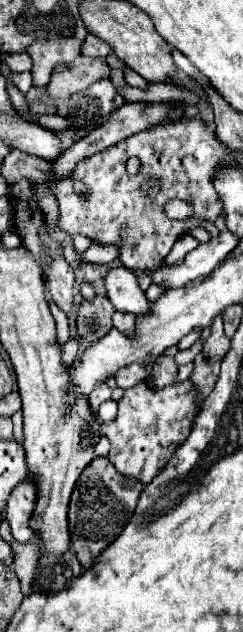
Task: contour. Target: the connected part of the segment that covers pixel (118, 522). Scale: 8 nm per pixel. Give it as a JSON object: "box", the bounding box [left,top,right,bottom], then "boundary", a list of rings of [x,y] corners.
{"box":[68,457,144,569],"boundary":[[[94,457],[92,463],[82,471],[70,499],[68,523],[72,535],[70,547],[84,569],[90,569],[96,557],[124,531],[132,519],[142,491],[144,485],[140,485],[140,481],[132,481],[132,477],[120,475],[106,457]]]}

